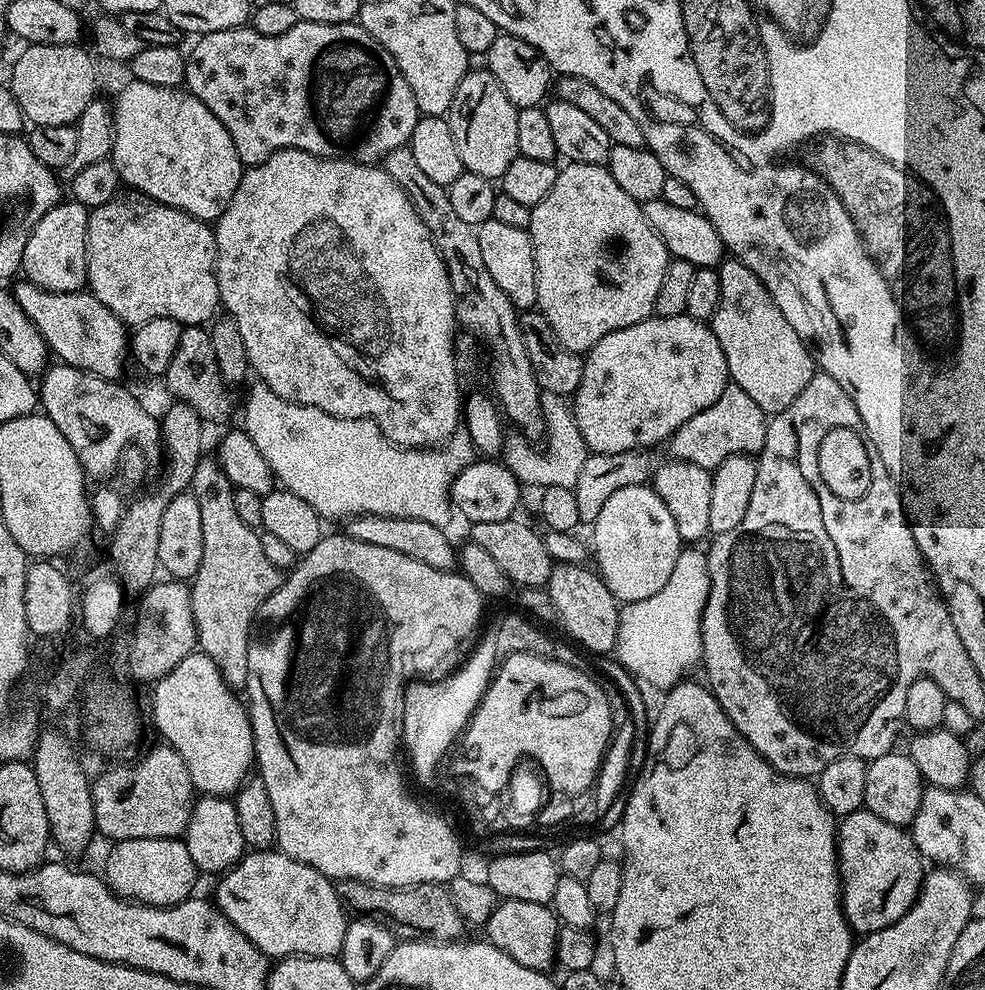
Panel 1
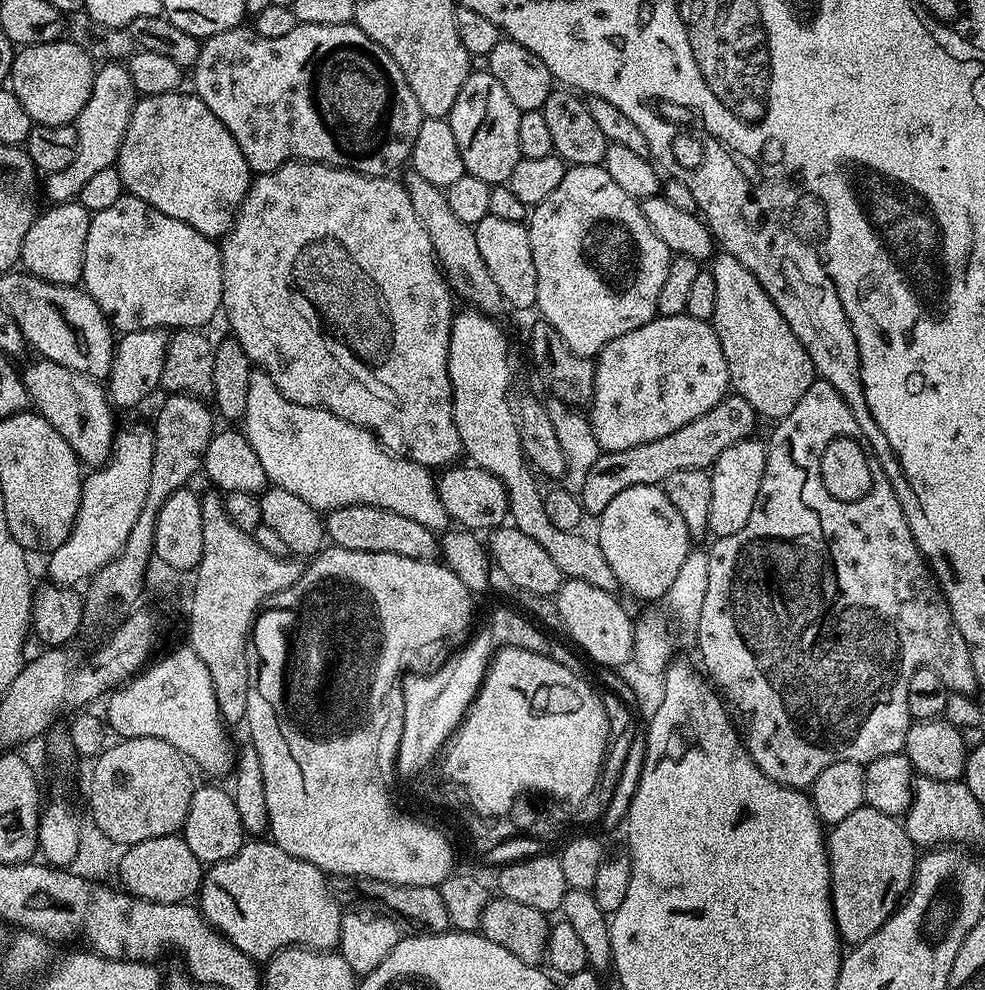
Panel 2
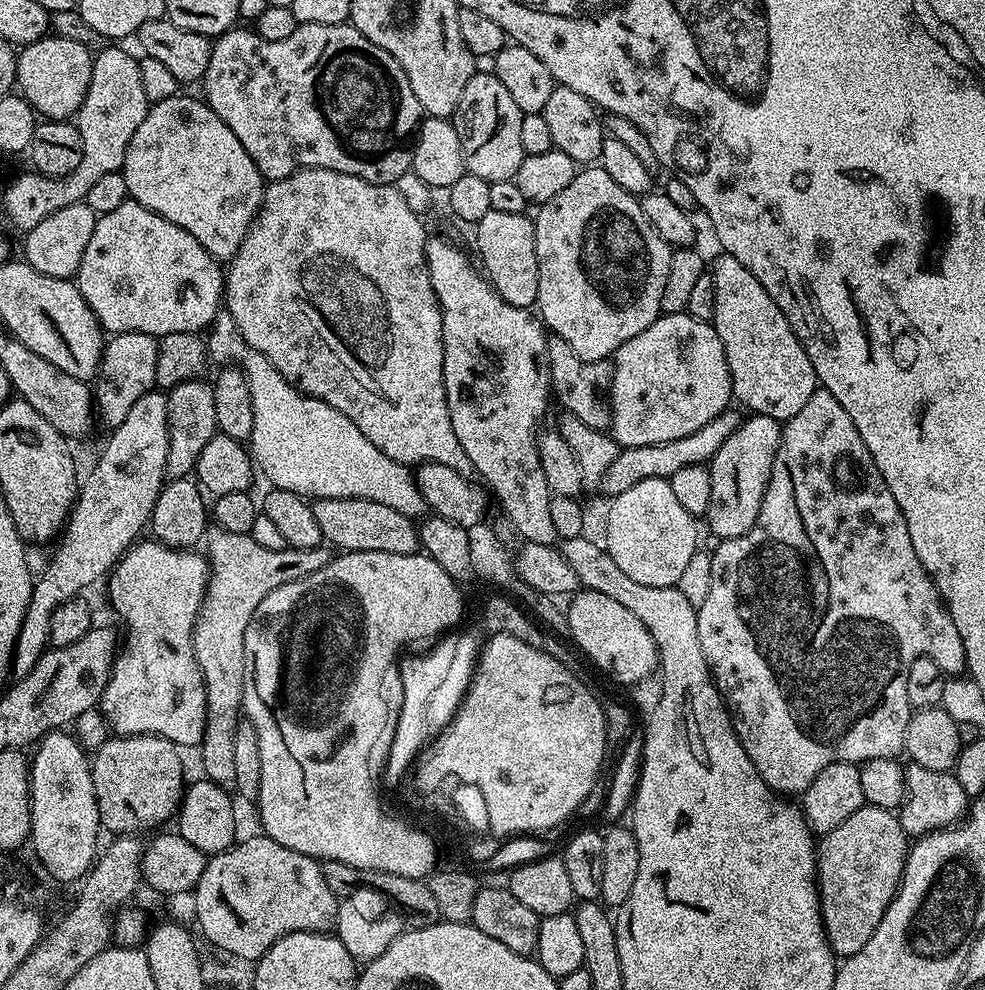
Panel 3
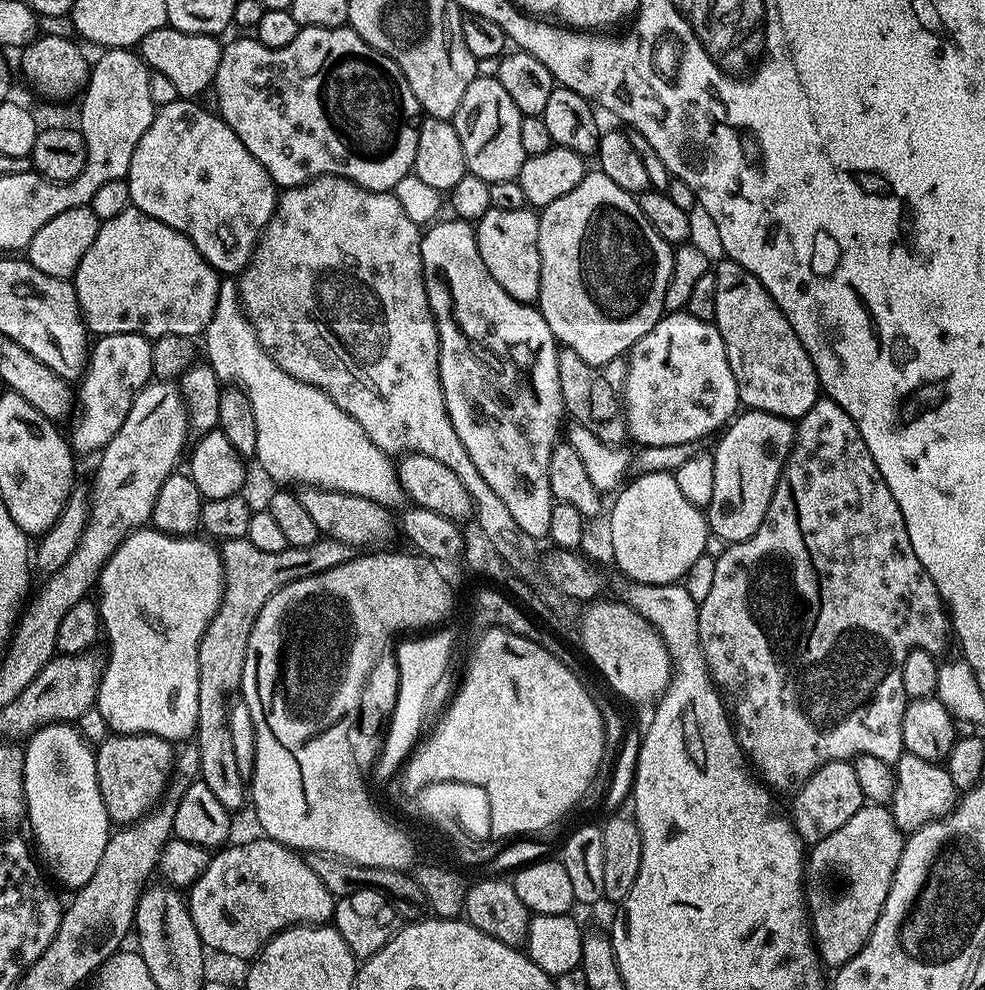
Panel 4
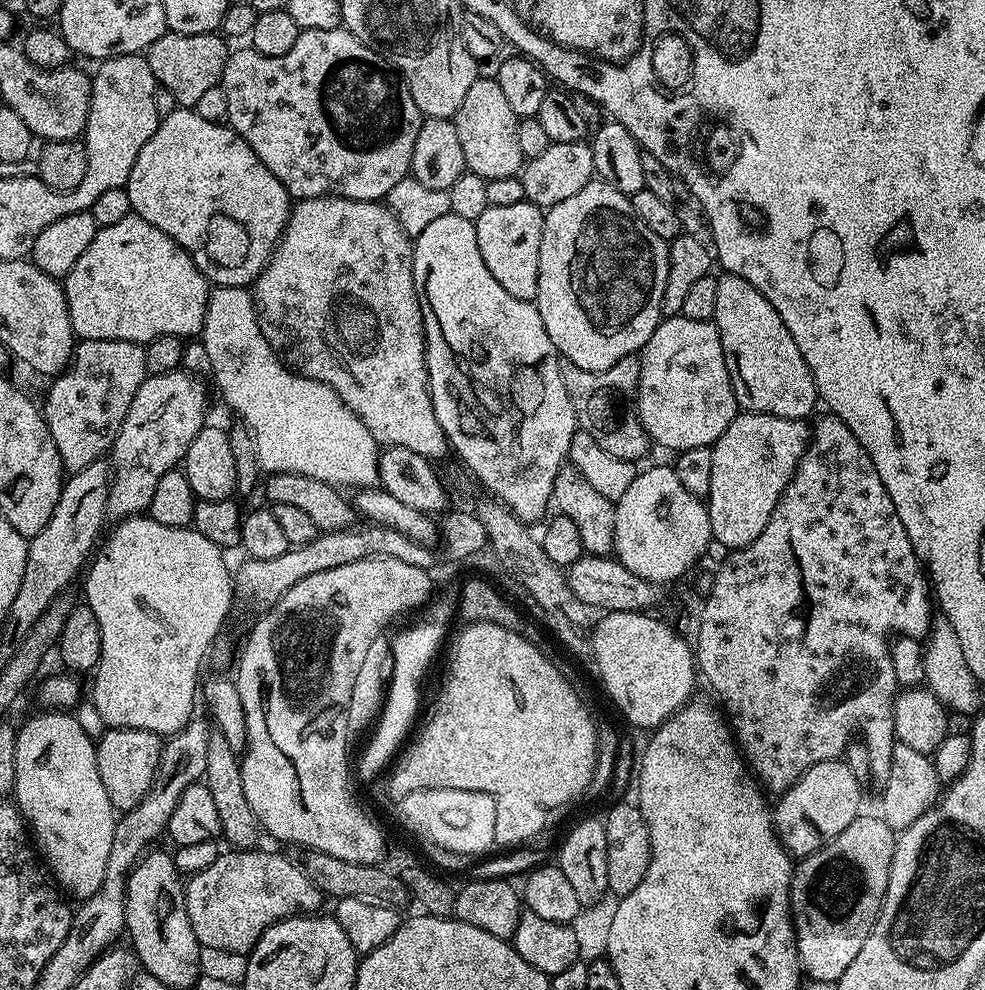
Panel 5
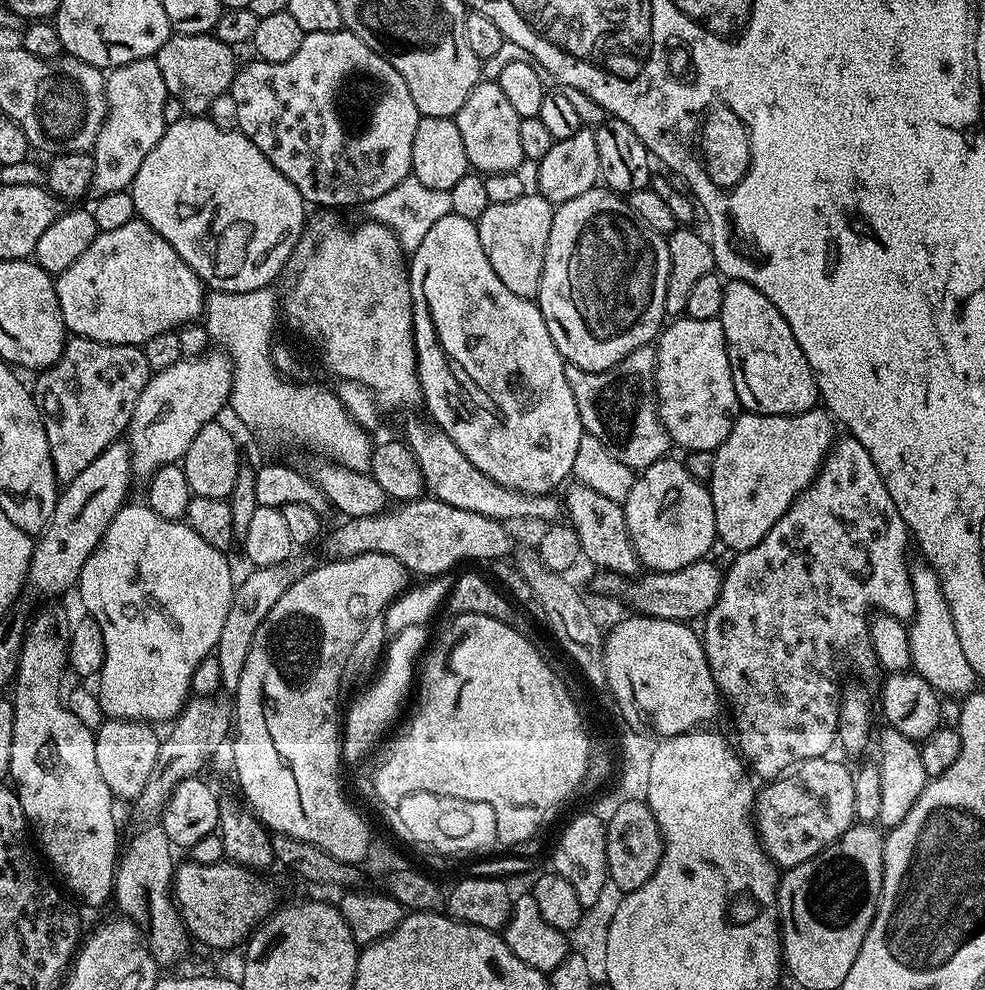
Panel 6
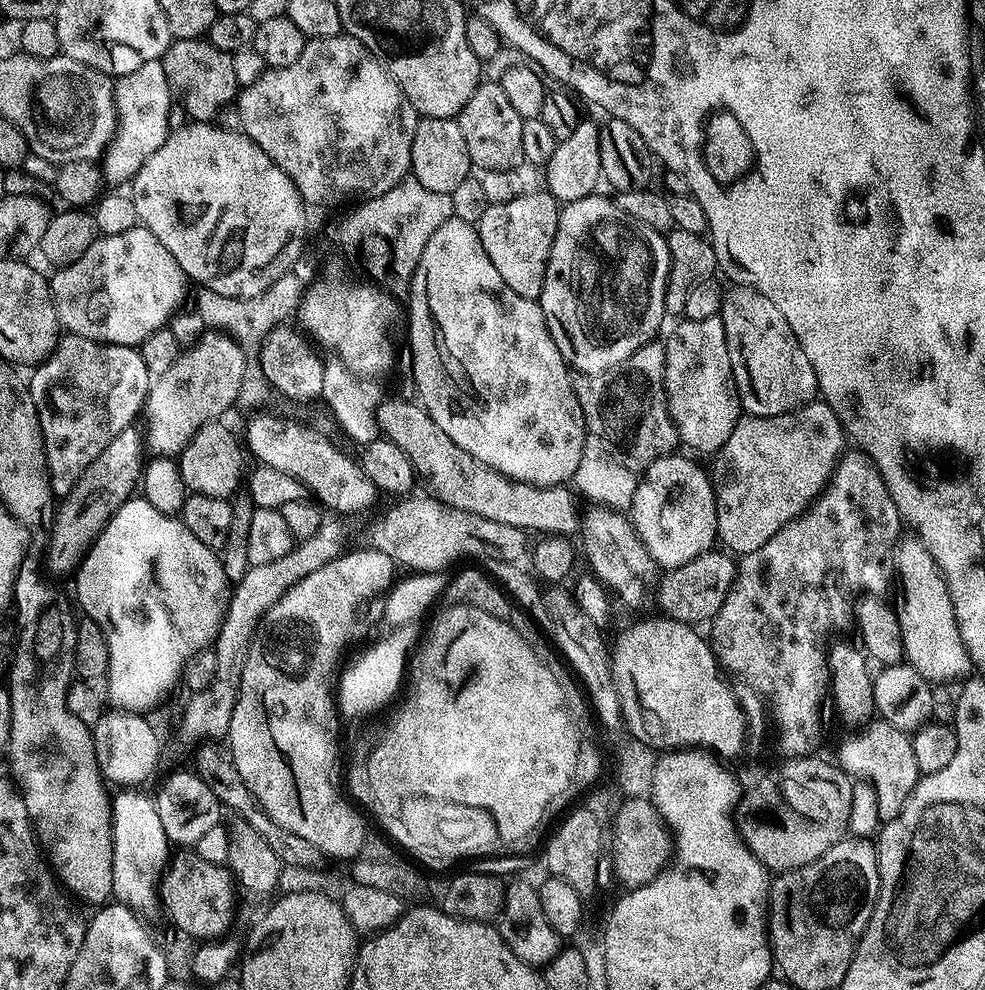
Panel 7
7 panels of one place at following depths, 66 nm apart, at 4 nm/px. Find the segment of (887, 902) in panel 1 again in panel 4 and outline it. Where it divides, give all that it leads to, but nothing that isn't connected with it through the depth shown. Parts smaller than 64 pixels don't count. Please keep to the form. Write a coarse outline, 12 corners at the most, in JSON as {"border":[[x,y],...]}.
{"border":[[868,802],[811,845],[804,895],[829,969],[870,938],[905,839]]}

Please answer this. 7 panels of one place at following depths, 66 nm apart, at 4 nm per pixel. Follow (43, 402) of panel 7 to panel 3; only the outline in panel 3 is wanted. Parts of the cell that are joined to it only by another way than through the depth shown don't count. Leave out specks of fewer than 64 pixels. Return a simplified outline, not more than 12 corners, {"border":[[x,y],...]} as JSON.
{"border":[[157,337],[103,345],[94,412],[114,429],[157,387]]}

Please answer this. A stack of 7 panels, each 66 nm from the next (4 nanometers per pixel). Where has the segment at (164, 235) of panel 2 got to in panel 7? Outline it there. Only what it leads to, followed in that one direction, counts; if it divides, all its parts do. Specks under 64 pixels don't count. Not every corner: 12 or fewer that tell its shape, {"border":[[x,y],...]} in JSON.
{"border":[[138,226],[50,276],[71,335],[139,346],[190,281]]}

